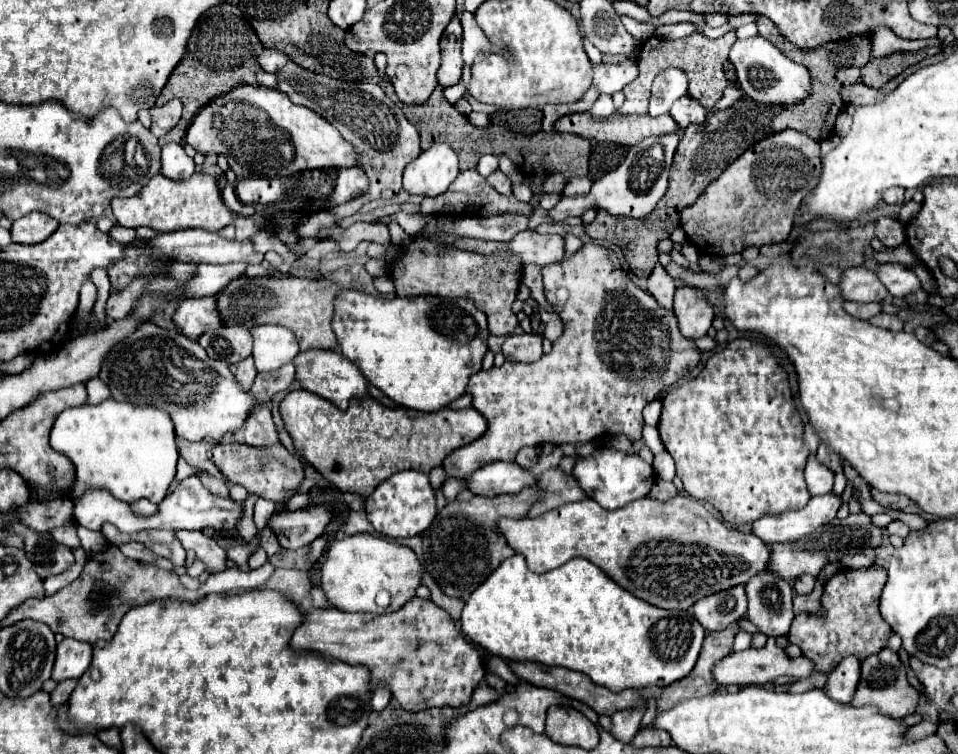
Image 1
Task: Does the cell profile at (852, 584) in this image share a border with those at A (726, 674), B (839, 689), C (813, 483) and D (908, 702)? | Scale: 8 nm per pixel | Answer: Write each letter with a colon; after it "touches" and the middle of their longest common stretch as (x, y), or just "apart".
A: touches (812, 660)
B: touches (844, 658)
C: apart
D: touches (872, 654)

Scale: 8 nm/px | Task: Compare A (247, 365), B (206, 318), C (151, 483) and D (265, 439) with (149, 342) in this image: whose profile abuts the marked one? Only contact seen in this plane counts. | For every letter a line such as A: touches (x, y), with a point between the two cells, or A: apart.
A: touches (237, 379)
B: touches (186, 336)
C: touches (150, 406)
D: touches (246, 419)

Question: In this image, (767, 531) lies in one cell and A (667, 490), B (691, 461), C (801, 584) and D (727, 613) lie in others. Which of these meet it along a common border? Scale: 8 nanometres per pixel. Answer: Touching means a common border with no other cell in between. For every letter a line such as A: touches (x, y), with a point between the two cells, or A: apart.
A: apart
B: touches (782, 512)
C: apart
D: apart

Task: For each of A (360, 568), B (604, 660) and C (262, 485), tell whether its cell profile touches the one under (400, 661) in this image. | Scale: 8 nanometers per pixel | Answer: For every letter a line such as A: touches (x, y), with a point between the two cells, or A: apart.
A: touches (370, 612)
B: touches (466, 637)
C: apart

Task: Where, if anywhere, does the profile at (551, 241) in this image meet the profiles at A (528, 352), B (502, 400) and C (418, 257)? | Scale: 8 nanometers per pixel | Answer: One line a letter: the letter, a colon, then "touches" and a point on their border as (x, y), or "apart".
A: apart
B: touches (554, 262)
C: touches (516, 260)

